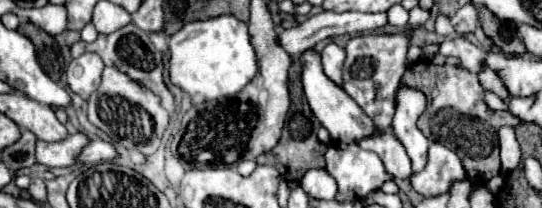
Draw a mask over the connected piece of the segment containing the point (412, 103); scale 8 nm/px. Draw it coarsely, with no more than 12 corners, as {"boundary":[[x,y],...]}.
{"boundary":[[400,85],[392,131],[412,159],[426,165],[430,141],[416,127],[426,109],[420,89]]}

